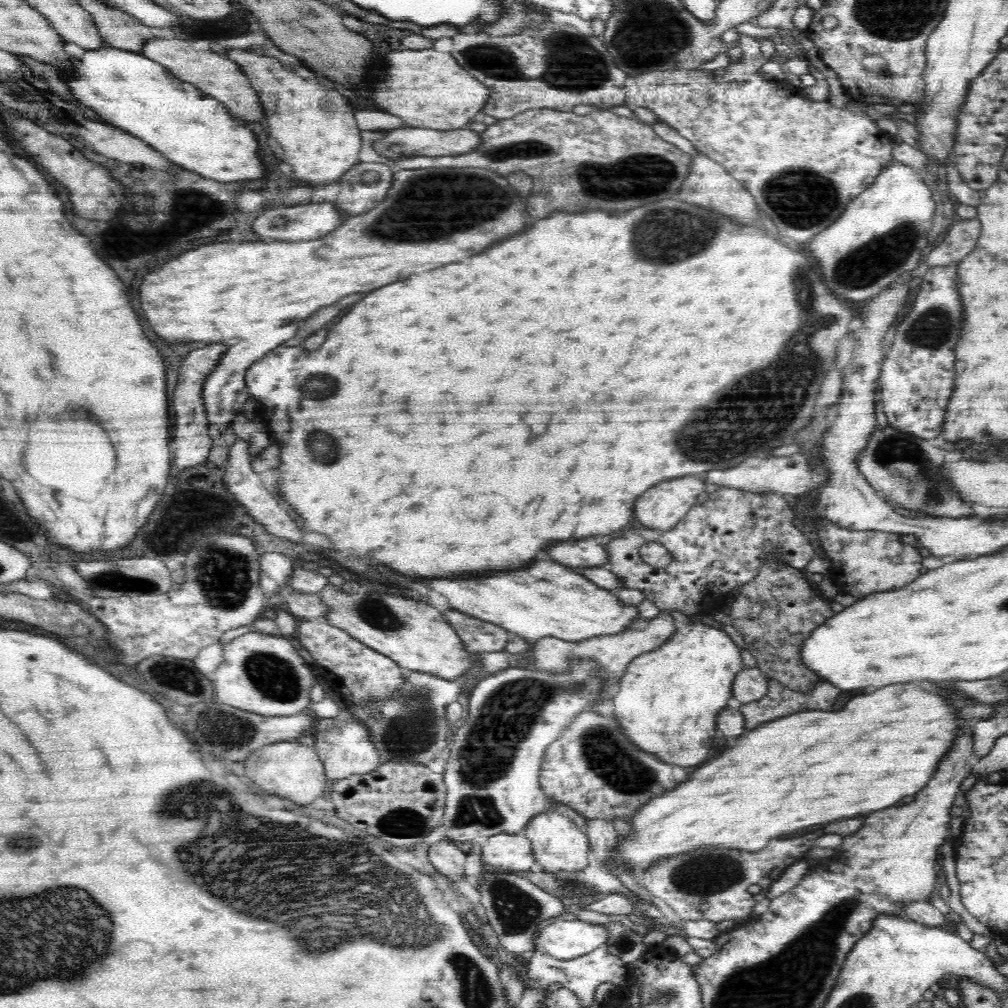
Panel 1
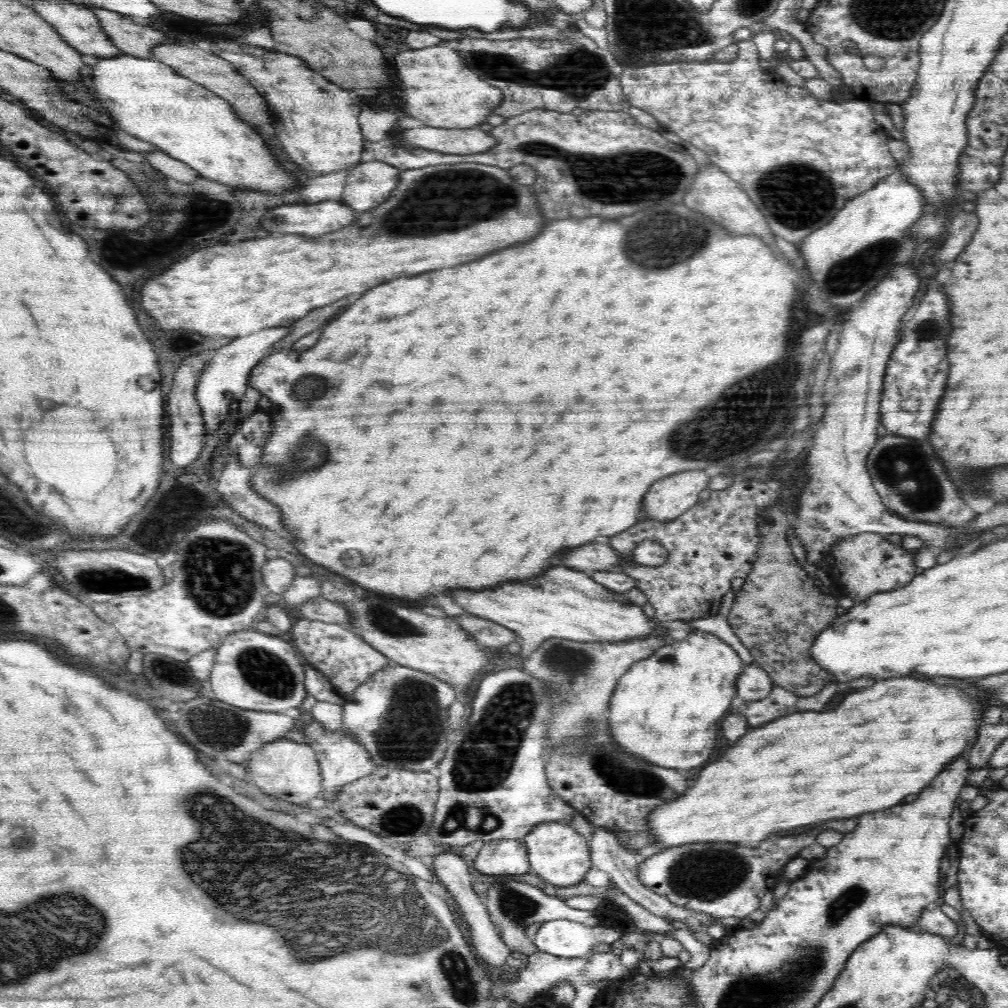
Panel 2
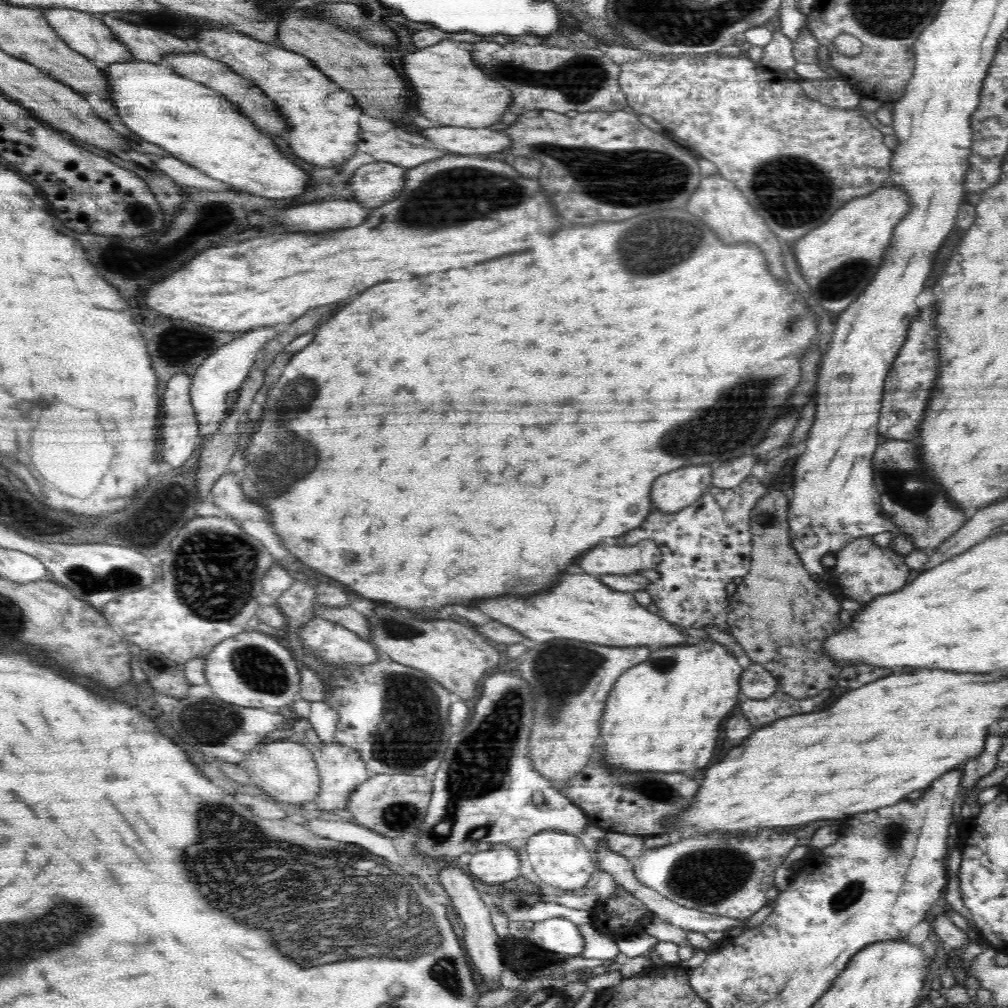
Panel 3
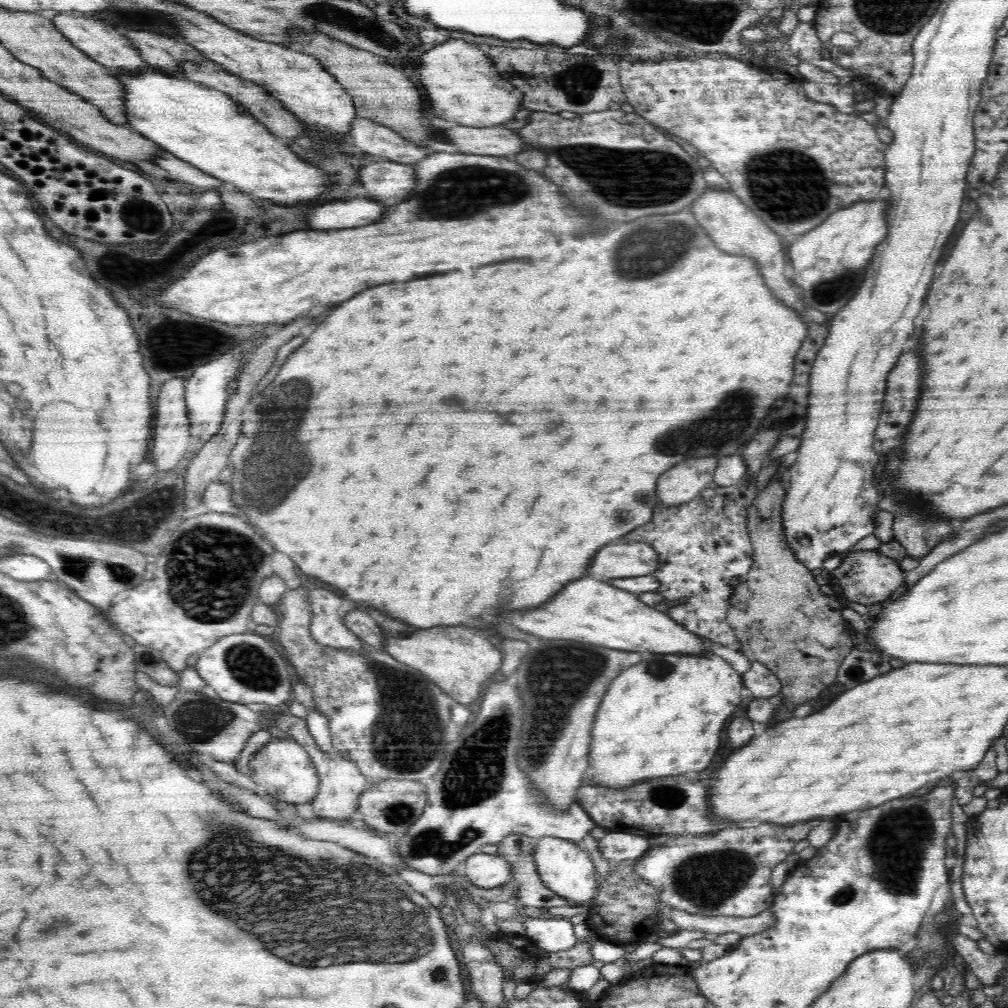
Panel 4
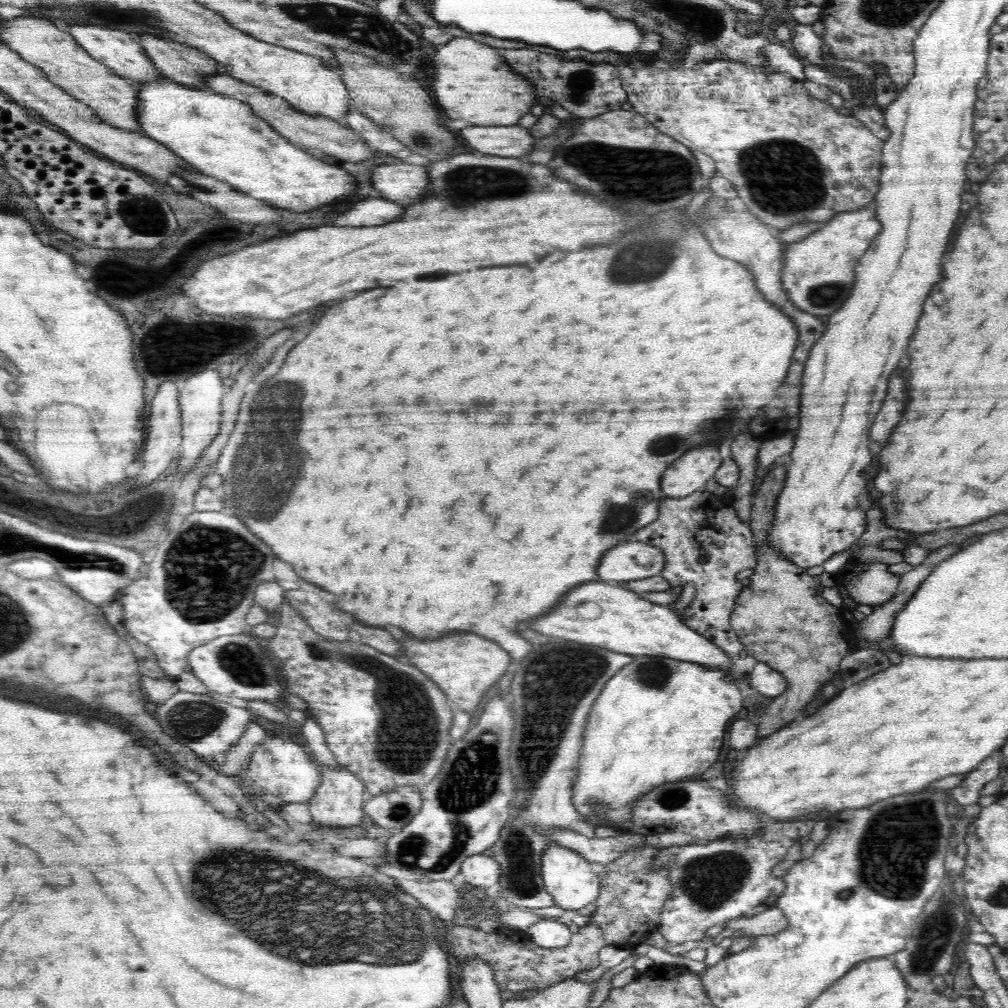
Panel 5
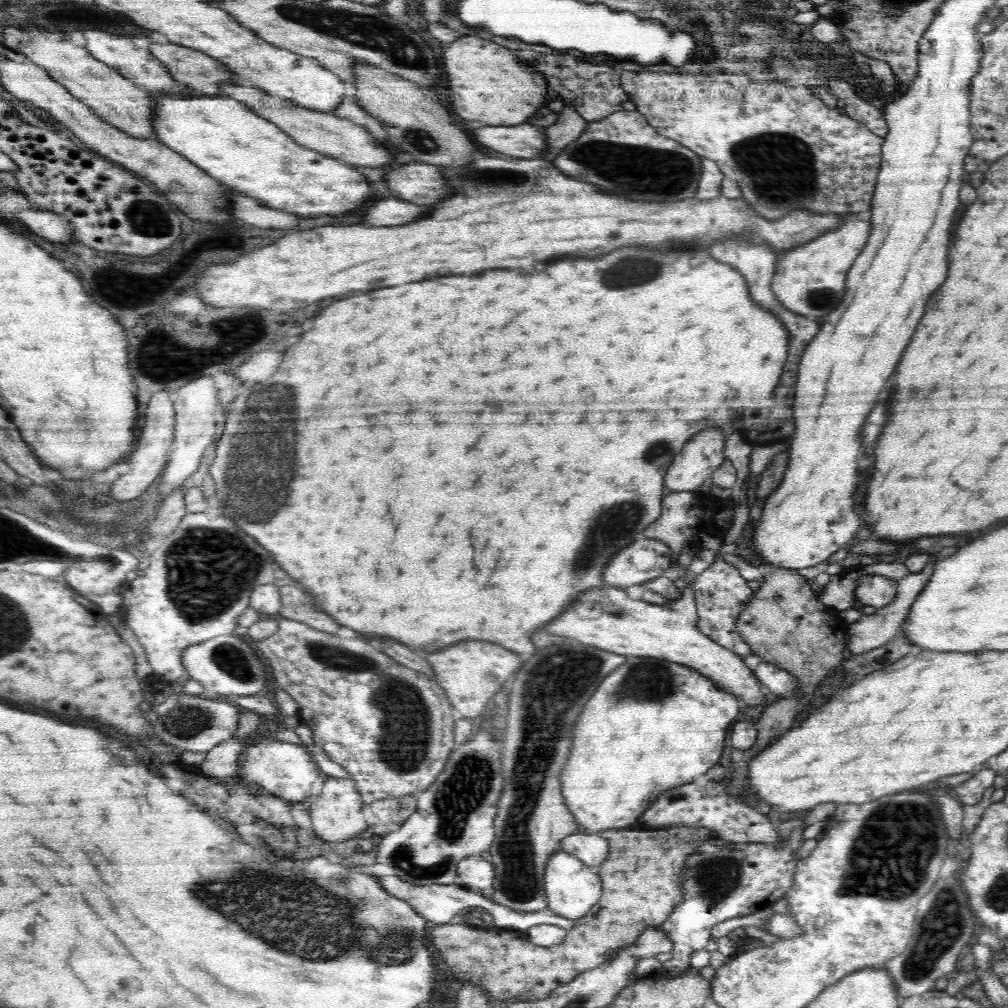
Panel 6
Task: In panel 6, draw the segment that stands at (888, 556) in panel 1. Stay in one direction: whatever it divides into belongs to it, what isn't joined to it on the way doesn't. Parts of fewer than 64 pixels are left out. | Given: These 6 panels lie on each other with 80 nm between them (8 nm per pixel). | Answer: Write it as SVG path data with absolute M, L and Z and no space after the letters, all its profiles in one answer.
M860 575L855 588L856 601L875 609L888 606L895 600L897 580L880 575Z

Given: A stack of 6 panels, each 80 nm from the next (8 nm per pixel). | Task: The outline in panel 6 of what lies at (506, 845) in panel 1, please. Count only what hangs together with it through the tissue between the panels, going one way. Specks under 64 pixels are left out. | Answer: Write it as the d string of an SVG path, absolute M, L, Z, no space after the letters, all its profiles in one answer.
M480 855L463 858L458 863L456 872L463 882L462 886L475 891L492 887L496 878L492 862Z

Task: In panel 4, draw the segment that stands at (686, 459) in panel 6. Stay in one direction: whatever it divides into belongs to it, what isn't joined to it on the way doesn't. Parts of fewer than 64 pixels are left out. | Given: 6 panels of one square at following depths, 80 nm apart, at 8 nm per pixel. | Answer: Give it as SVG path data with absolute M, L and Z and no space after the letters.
M700 456L664 472L656 484L659 504L676 507L696 499L713 482L718 461L716 456Z

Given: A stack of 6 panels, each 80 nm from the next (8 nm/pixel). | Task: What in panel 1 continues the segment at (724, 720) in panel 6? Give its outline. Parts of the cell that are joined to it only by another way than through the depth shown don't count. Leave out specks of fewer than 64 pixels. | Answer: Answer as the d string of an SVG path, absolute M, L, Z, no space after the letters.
M700 615L689 617L690 622L683 624L680 629L668 640L664 641L656 650L645 652L628 663L625 673L621 676L617 688L612 695L612 704L615 706L614 719L618 719L624 735L628 736L628 739L637 745L637 748L642 748L644 752L650 752L650 754L656 754L660 760L664 760L666 764L674 764L676 768L678 766L684 766L684 768L686 766L698 766L706 758L710 758L710 752L712 752L712 746L714 746L714 734L716 734L716 716L720 714L722 708L728 707L728 700L733 697L732 687L734 679L739 672L745 669L742 663L742 656L740 655L741 649L732 641L732 638L724 629L704 624L700 619Z

